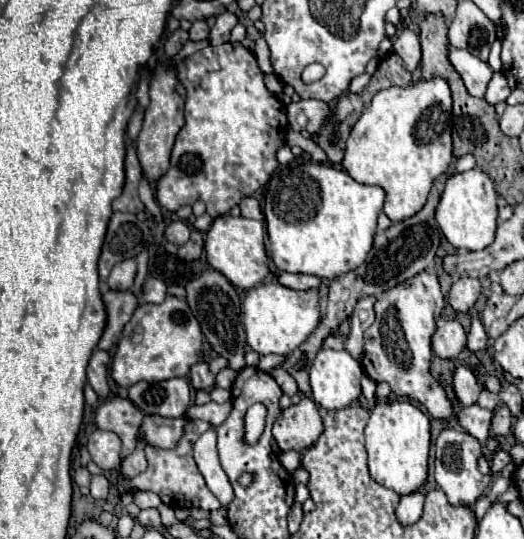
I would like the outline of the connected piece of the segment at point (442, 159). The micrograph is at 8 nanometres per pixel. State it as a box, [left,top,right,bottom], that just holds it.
[342,76,452,222]

